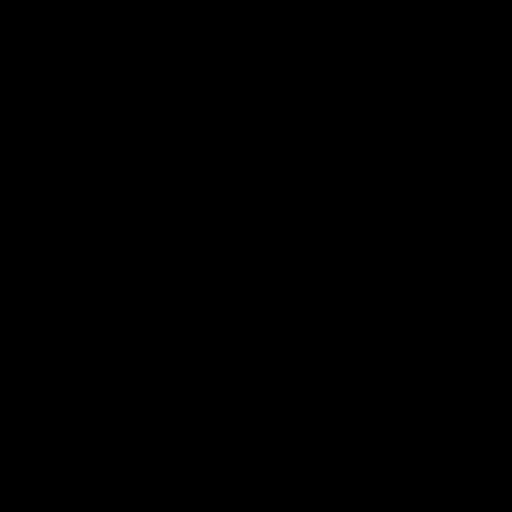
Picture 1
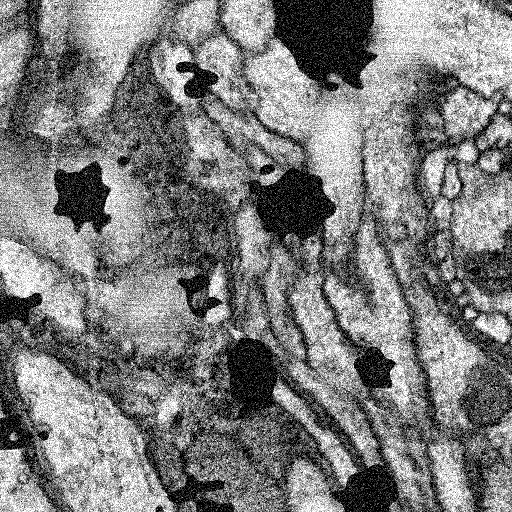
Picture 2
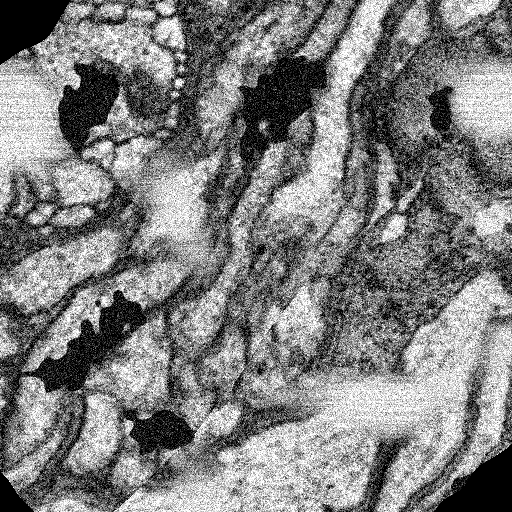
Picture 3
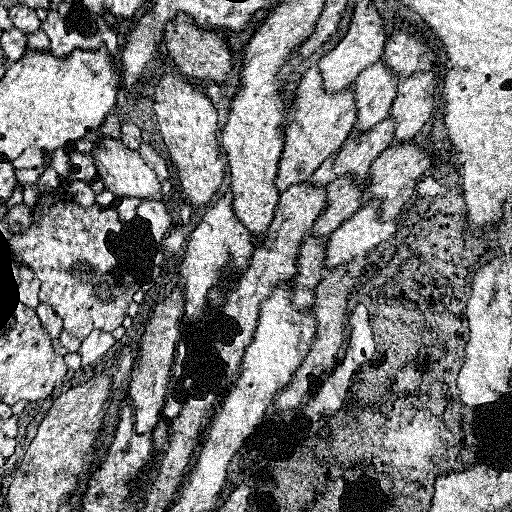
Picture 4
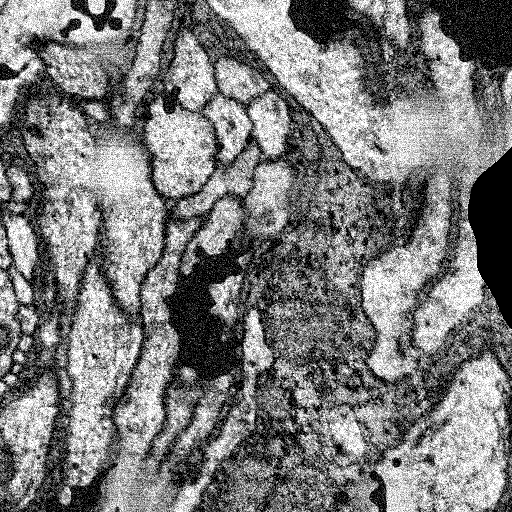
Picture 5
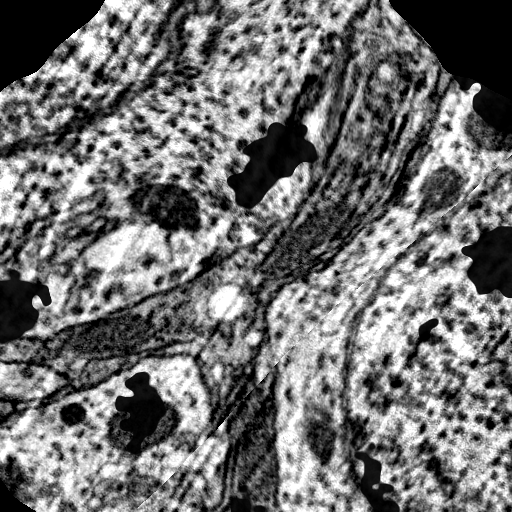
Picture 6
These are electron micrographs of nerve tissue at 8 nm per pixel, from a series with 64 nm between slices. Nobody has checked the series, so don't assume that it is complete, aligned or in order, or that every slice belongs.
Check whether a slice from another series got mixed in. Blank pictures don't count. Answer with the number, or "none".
6

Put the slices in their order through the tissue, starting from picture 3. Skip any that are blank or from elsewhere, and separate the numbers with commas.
3, 4, 5, 2

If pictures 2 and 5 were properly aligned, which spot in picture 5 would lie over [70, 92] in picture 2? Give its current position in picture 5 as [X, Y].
[377, 120]

